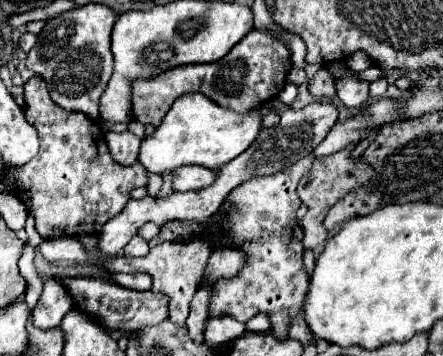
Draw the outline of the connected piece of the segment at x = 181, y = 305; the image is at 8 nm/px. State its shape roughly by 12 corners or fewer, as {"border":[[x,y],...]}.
{"border":[[164,242],[144,258],[116,256],[110,272],[144,272],[184,326],[212,248]]}

